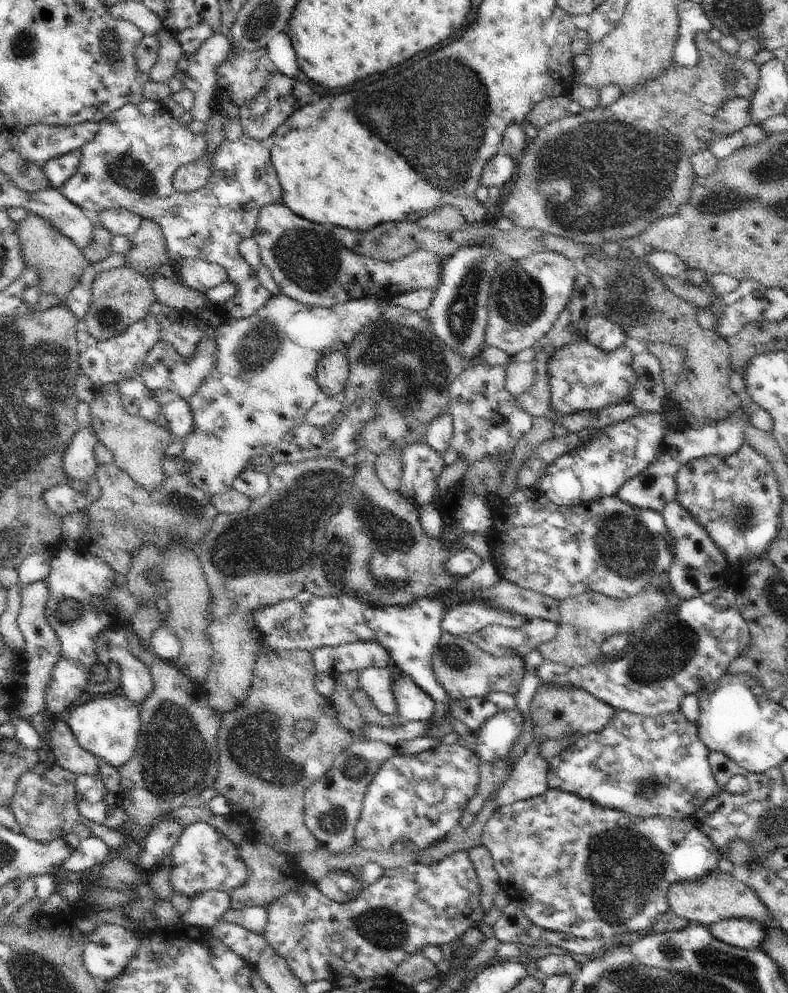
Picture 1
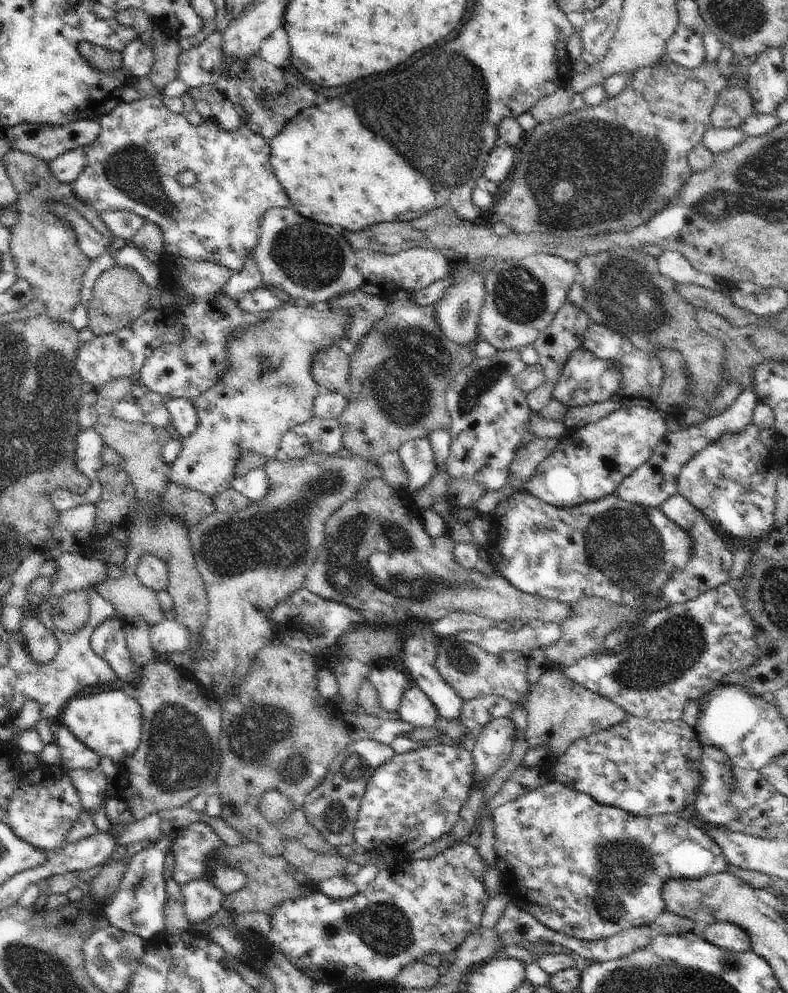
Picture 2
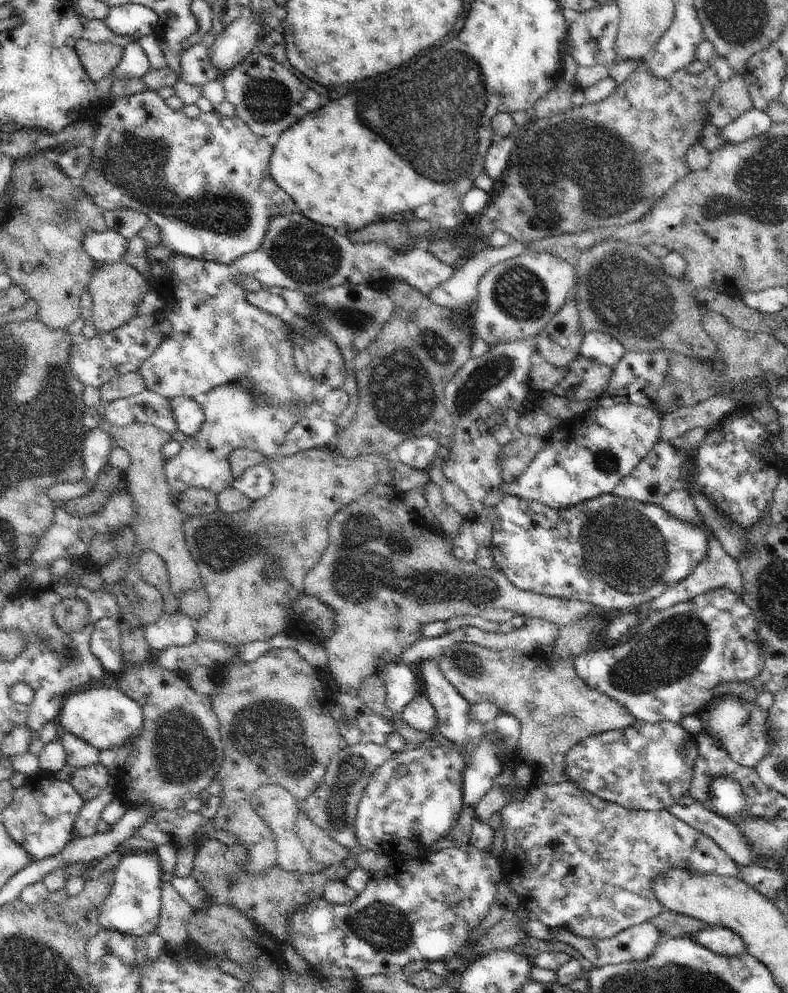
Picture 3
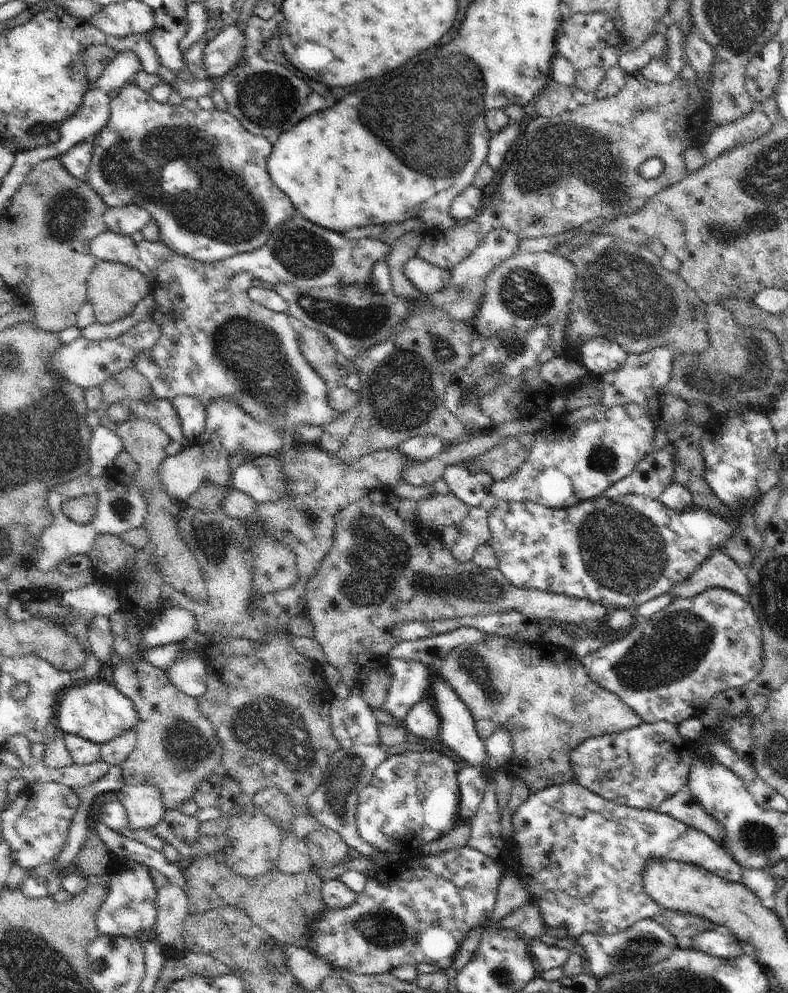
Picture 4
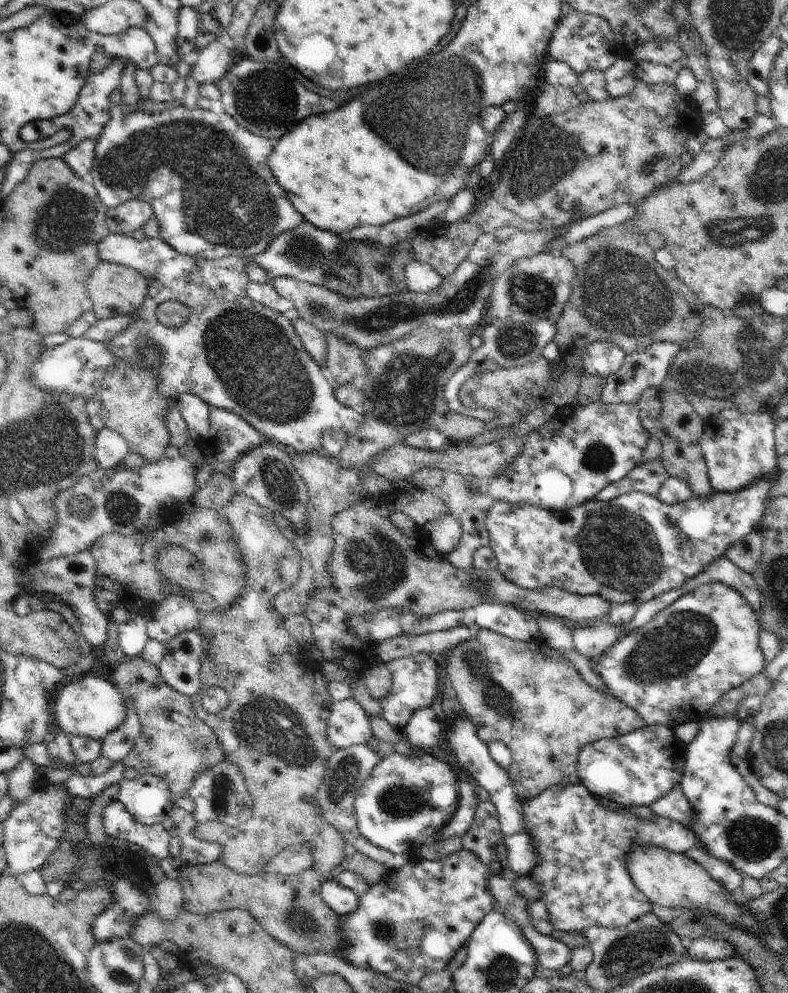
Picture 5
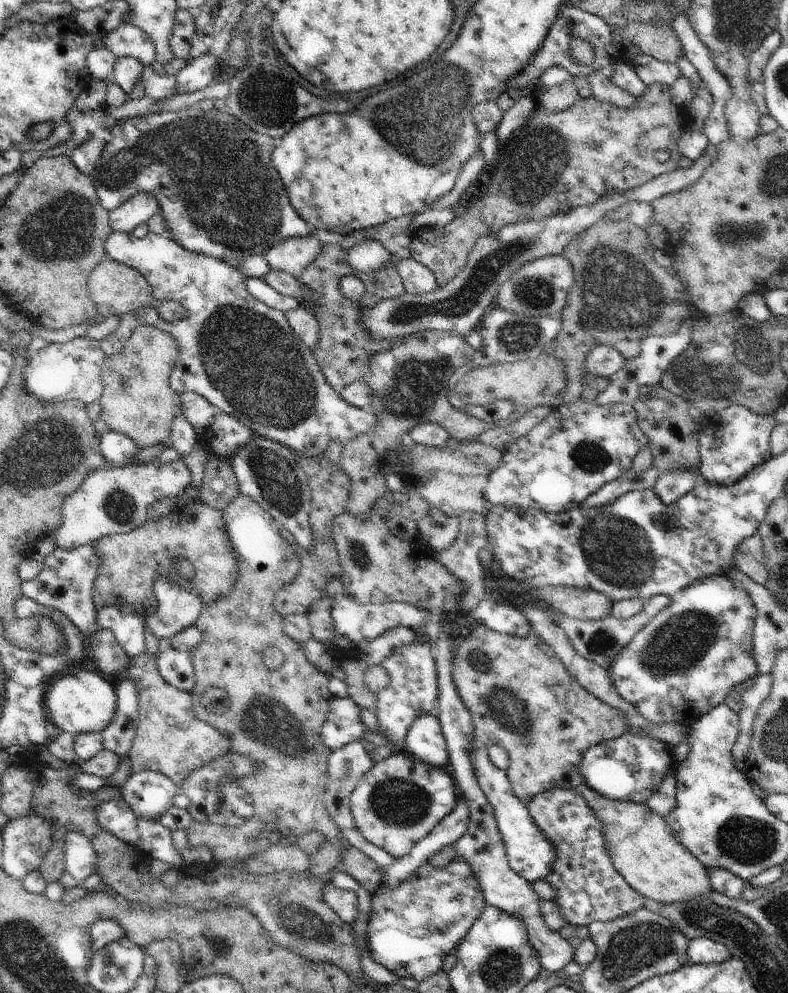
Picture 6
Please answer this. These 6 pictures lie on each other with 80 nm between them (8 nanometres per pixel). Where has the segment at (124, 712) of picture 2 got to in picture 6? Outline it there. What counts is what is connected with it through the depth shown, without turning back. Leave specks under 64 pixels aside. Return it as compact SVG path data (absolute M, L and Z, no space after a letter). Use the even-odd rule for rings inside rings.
M82 670L74 671L70 676L65 676L53 682L45 696L45 707L48 713L48 719L51 723L59 727L62 732L71 733L78 736L83 733L102 733L111 726L112 720L117 710L117 690L116 686L110 684L106 678L98 676L95 672L86 672Z

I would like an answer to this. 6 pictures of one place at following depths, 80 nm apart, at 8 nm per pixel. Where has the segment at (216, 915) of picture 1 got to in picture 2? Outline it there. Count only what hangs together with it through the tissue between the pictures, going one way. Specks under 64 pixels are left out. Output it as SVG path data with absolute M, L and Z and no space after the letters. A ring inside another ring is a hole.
M205 879L190 880L188 884L180 886L180 890L184 898L186 920L190 922L191 926L206 922L220 908L223 908L222 900L224 900L225 895Z

